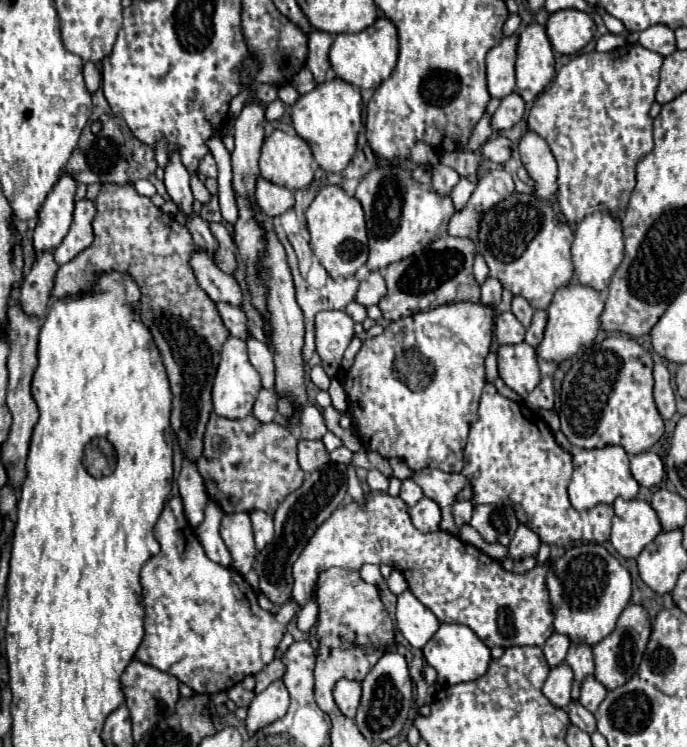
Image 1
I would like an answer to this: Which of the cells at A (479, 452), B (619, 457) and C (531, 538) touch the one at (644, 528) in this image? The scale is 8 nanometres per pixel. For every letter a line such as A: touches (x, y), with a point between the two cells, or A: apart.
A: touches (611, 521)
B: touches (624, 499)
C: apart

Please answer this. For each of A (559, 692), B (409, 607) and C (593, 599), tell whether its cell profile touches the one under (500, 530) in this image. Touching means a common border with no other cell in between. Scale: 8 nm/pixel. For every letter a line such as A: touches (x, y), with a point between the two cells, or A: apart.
A: apart
B: apart
C: apart

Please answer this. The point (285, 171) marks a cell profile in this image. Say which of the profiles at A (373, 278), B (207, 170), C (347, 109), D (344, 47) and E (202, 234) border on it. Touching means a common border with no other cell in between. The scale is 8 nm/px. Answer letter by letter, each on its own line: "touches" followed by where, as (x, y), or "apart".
A: apart
B: apart
C: touches (305, 141)
D: apart
E: apart

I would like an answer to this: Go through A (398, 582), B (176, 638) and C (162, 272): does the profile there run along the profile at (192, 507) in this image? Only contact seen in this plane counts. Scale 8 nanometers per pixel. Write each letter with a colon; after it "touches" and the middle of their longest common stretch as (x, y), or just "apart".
A: apart
B: touches (184, 513)
C: touches (190, 459)

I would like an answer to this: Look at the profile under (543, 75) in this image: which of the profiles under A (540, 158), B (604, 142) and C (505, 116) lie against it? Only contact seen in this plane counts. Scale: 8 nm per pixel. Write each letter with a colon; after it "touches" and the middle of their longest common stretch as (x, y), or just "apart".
A: apart
B: touches (547, 86)
C: touches (520, 96)

